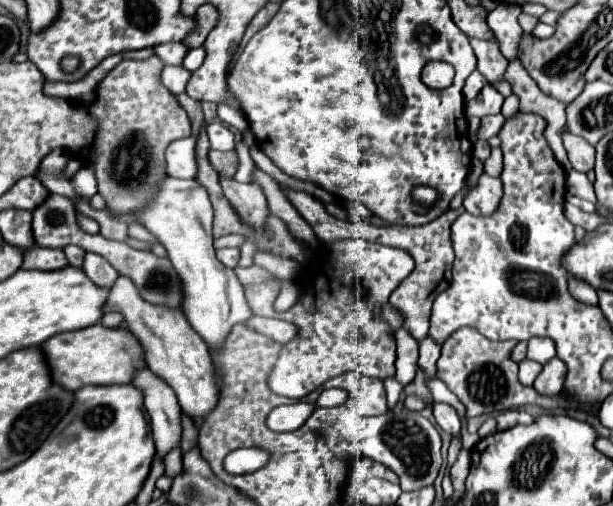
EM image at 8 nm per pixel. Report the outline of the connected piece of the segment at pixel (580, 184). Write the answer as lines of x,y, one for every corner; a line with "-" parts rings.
572,168
566,170
566,188
571,195
588,200
597,205
593,183
589,181
585,173

